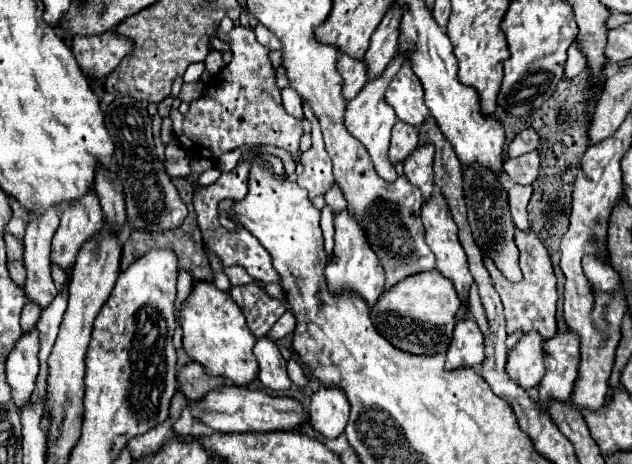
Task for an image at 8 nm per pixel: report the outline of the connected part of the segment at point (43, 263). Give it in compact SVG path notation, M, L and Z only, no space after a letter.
M49 208L43 216L31 218L27 224L27 232L23 238L25 244L25 268L27 268L27 284L25 294L27 300L37 302L45 308L57 294L57 288L51 278L51 240L59 226L61 208Z

